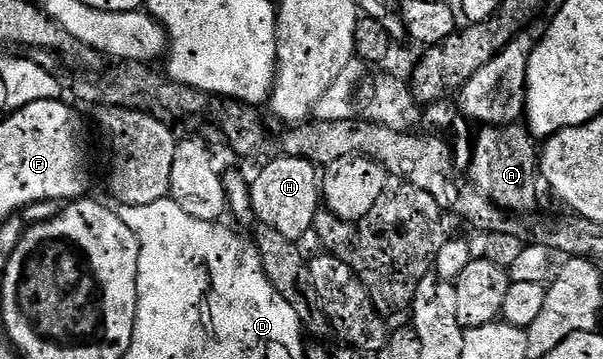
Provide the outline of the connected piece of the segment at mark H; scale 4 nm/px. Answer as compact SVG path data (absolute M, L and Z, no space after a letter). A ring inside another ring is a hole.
M278 156L250 183L251 203L256 219L294 240L302 240L312 233L315 218L321 211L323 184L320 167L304 158Z

